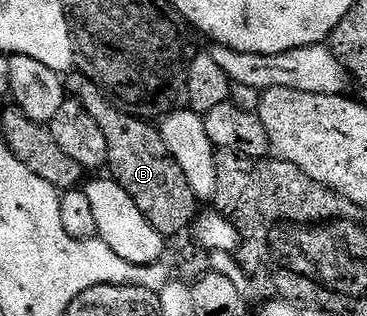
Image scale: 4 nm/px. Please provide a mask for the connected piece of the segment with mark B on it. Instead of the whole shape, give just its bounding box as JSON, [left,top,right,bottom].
[66,74,201,238]

